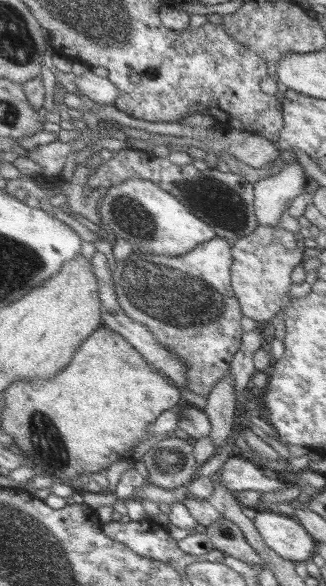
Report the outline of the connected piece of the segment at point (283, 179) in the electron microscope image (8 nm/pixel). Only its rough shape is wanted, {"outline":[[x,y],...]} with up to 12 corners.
{"outline":[[292,162],[254,183],[257,225],[278,226],[291,199],[304,192]]}

